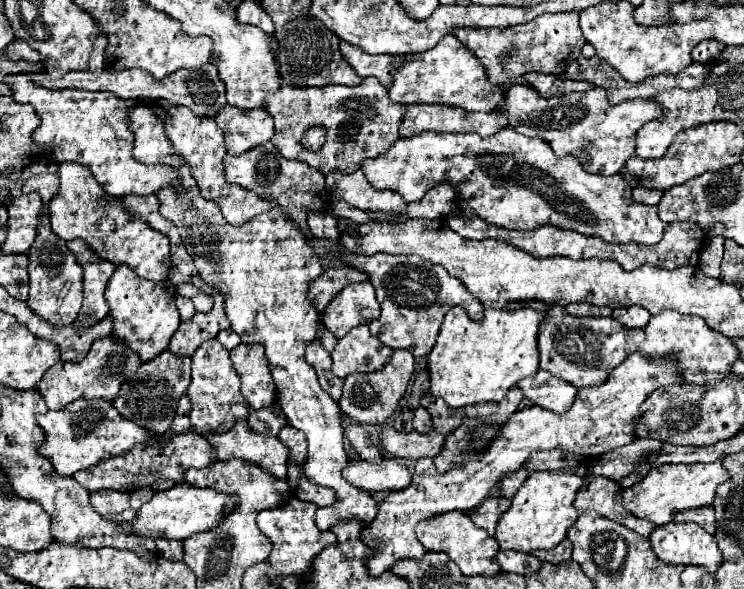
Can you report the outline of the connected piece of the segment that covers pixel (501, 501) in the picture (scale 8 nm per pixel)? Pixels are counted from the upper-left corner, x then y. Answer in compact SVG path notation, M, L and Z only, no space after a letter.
M492 496L492 498L486 498L482 500L482 504L470 512L470 520L486 530L490 536L494 536L494 530L496 530L496 524L500 520L500 516L504 514L504 510L510 508L510 500L504 498L504 496Z

